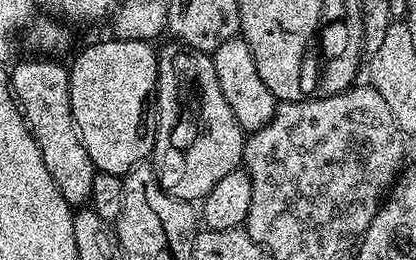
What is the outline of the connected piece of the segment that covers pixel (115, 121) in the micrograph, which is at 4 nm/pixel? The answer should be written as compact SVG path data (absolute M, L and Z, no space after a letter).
M97 41L89 45L68 66L71 111L77 124L77 134L81 136L87 155L98 173L110 173L124 178L125 174L150 160L157 134L155 120L155 94L157 92L156 48L147 41Z

